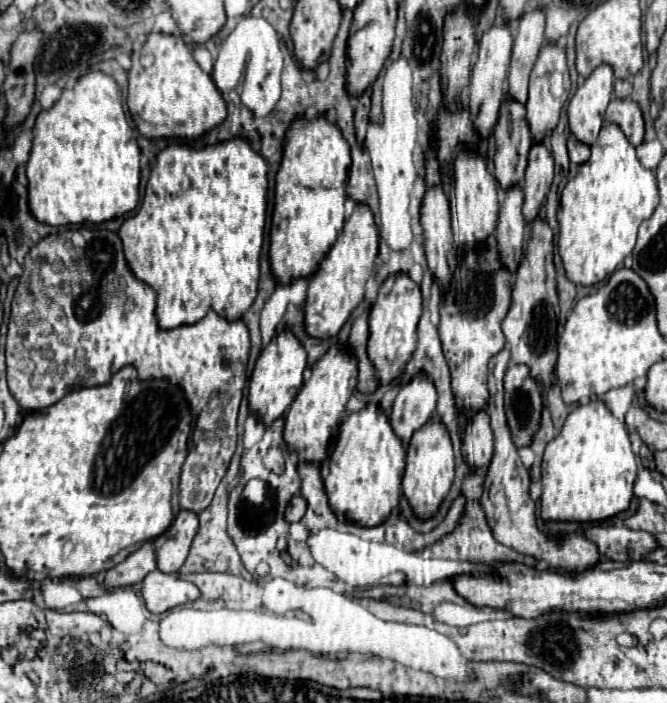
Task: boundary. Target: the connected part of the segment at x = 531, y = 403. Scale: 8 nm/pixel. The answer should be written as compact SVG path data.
M509 365L505 373L505 413L507 413L507 427L515 447L529 447L533 435L539 431L541 425L541 395L539 385L529 377L529 369L525 365Z

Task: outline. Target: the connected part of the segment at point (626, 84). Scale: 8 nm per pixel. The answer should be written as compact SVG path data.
M615 79L613 89L615 89L615 97L617 99L629 97L631 95L631 79Z

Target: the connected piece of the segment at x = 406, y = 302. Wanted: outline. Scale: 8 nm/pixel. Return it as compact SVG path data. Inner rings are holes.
M391 275L381 287L379 297L369 313L369 341L367 355L375 367L375 375L379 385L387 385L397 379L405 365L409 363L415 343L417 343L417 321L421 317L421 291L419 285L413 283L405 275Z

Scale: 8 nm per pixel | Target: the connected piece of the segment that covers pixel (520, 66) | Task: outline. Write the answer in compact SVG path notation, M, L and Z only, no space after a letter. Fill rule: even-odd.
M533 11L519 19L517 35L513 41L513 55L511 55L511 69L509 69L509 89L507 95L513 101L525 103L527 101L527 83L531 69L537 61L537 55L545 43L545 13Z

